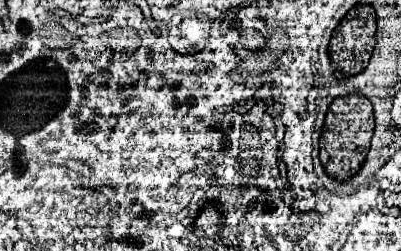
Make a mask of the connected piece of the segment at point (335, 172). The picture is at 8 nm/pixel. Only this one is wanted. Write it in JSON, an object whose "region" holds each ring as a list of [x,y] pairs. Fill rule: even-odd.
{"region":[[[361,94],[337,98],[329,108],[321,134],[319,158],[327,176],[337,182],[353,178],[365,162],[365,156],[371,148],[371,136],[373,136],[373,106],[367,102],[367,98],[363,98]]]}

